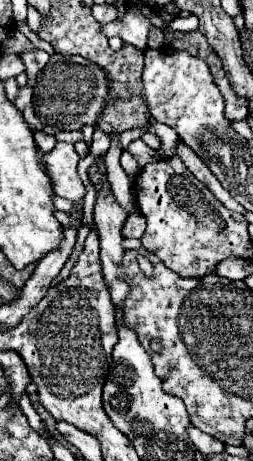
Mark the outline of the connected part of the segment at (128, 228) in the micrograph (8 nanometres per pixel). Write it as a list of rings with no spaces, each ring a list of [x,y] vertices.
[[[139,212],[129,214],[129,218],[123,226],[123,236],[125,238],[141,238],[143,230],[145,230],[145,218]]]

